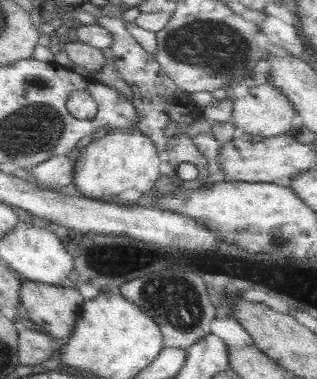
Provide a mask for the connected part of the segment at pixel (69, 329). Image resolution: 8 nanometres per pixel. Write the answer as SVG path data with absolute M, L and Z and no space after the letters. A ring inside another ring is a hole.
M24 280L22 286L22 306L20 312L30 320L34 328L40 332L68 342L68 338L74 336L76 326L82 316L82 306L84 306L84 296L78 292L78 288L62 288L62 286L52 286L52 284L40 284L40 282L28 282Z

